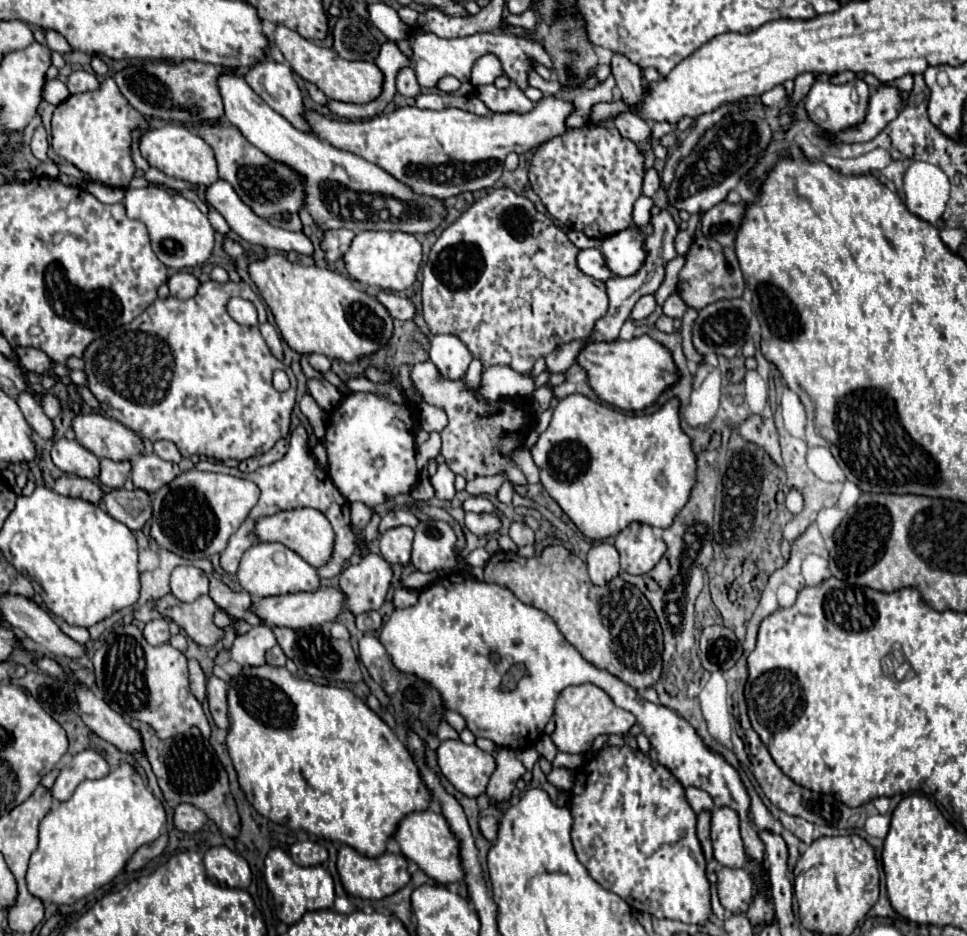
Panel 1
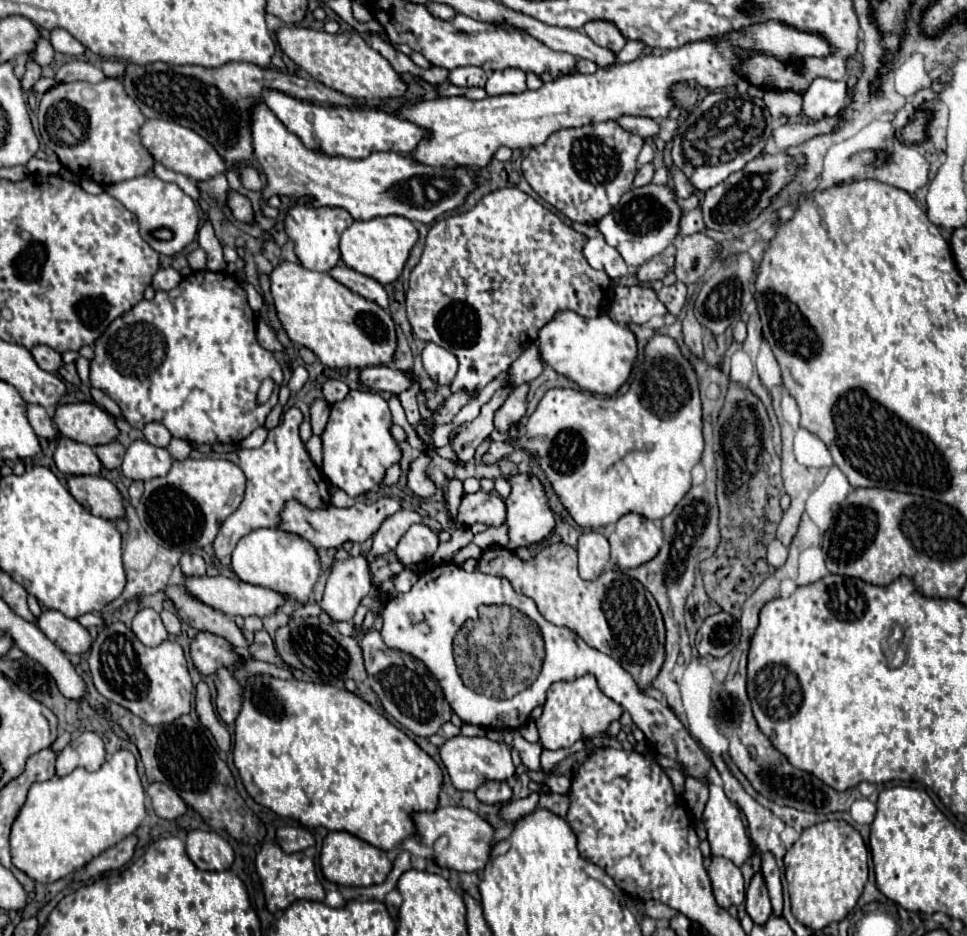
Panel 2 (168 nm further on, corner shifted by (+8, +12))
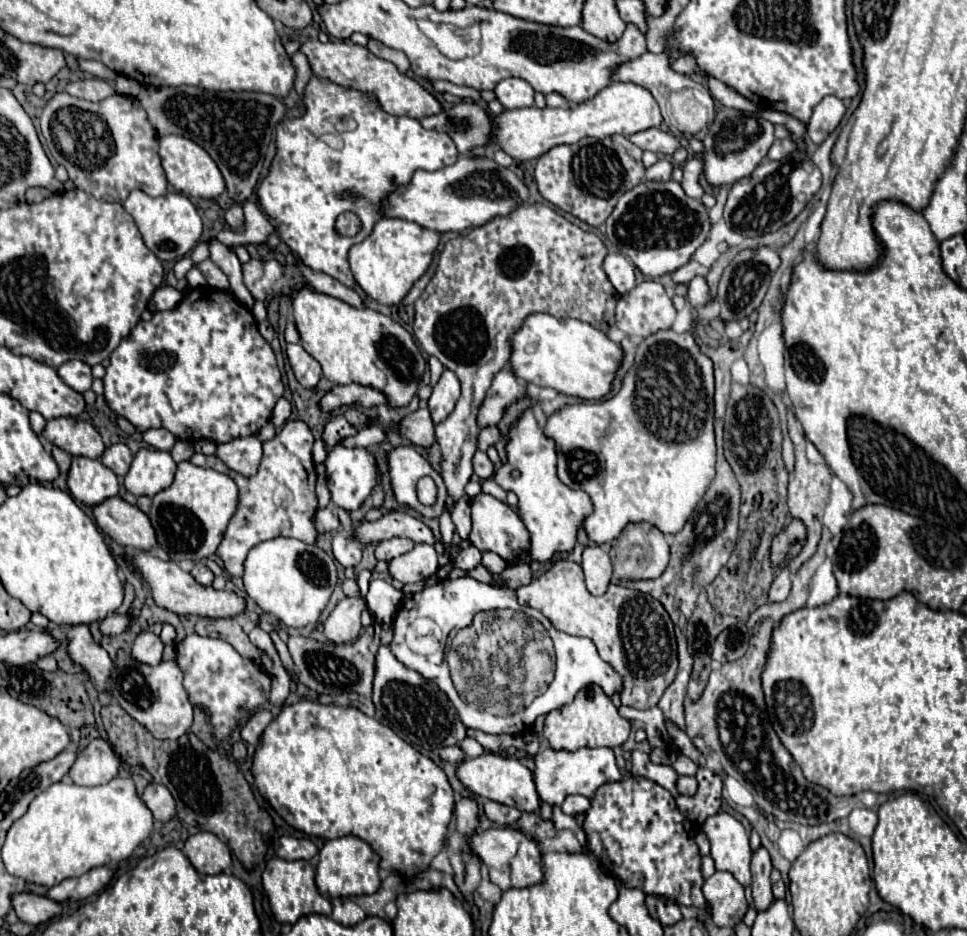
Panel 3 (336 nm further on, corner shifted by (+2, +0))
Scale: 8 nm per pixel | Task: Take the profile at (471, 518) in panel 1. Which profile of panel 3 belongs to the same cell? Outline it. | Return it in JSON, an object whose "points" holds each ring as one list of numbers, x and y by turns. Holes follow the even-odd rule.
{"points":[[478,494,472,500,472,532,470,532,468,540,480,552,486,552,486,550,496,552,508,564,518,562,522,558,522,554,530,550,530,532,526,530,518,512,514,508,510,508,506,502,500,502,490,494]]}

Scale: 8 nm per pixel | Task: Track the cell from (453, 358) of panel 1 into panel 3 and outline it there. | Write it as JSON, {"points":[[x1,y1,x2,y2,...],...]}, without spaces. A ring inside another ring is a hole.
{"points":[[444,370,440,382,432,388,432,394,428,398,428,410,430,410,434,424,438,424,450,416,450,412,456,406,458,396,460,396,460,380,456,378,454,372]]}

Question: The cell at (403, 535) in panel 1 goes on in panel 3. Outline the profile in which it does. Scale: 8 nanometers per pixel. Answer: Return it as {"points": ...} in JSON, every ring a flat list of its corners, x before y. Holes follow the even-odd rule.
{"points":[[390,538,384,542,378,542,376,546,376,558,378,560,386,560,390,562,392,558,410,552,410,548,414,548,414,542,408,538]]}

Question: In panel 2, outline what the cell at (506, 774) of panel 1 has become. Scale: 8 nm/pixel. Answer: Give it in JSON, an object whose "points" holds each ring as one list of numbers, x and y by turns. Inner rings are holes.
{"points":[[486,780,478,790,476,790,478,800,486,804,502,804,512,798,512,788,508,782,498,782,498,780]]}

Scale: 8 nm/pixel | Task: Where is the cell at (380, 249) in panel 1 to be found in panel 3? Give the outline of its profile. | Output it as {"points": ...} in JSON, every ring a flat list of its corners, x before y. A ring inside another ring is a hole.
{"points":[[384,216,372,234,350,248,350,268,358,286,378,304,396,306,410,292,412,284,428,270,440,242,440,232,422,228,414,222]]}

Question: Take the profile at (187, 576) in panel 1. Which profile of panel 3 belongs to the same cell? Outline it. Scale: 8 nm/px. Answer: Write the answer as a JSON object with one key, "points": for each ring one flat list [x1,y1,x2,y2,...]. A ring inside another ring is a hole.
{"points":[[198,562,194,568,192,568,192,572,190,572,200,584,204,584,204,586,210,586,212,584,212,580,214,580,214,574,212,574,212,570,208,568,208,566,204,566,202,562]]}

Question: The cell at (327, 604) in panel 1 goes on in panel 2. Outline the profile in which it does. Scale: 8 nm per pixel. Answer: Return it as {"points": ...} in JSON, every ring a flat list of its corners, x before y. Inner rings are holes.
{"points":[[200,576,200,578,186,578,186,588,188,592,202,600,204,604,228,614,228,616,270,616,270,614,276,614,284,604,286,604,286,596,276,592,276,590,270,590,270,588,264,588,264,586,254,586,254,584,246,584,238,578,224,578,224,576,216,576,216,578,210,578,210,576]]}

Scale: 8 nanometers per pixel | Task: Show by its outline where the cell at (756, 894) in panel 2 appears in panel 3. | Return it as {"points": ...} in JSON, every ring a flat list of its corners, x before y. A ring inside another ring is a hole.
{"points":[[758,848,752,852,752,896,754,896,754,906,756,910,766,910,774,896,772,896,772,888,770,888,770,872,772,872,772,864,770,864,770,856,766,852,766,848]]}

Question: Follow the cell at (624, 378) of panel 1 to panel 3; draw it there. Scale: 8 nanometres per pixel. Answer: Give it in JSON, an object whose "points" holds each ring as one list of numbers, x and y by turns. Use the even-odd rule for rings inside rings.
{"points":[[536,312,534,316,526,316,526,320,522,322,522,328,518,328,518,332,514,332,514,336,510,338,510,344,512,344,512,354,510,354,508,368,514,372,516,378,526,380,536,386,554,388,566,396,576,396,576,398,586,398,586,400,602,398,604,394,610,392,614,374,616,374,618,364,622,360,620,346,614,344,604,332,596,330,594,326,590,326,586,322,572,320,572,318,558,320,558,318,544,314,544,312]]}

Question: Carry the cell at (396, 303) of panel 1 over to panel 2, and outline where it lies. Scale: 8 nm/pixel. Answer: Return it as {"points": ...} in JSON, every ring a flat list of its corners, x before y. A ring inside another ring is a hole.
{"points":[[334,266,330,272,328,272,332,278,336,278,338,282,342,282,344,286,348,286,352,292,364,296,366,300,372,300,376,302,378,306,382,306,384,310,388,310,390,306,390,296,388,292,384,290,384,286,380,282,376,282,374,278,370,276,364,276,348,266]]}

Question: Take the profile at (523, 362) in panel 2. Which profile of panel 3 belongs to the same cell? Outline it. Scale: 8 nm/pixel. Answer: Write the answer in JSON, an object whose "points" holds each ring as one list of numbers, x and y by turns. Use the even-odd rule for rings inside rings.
{"points":[[502,368,498,376,492,380,492,386,486,392,482,408,478,410,478,426,494,426,500,422,508,404,526,396,524,384,512,374,510,368]]}

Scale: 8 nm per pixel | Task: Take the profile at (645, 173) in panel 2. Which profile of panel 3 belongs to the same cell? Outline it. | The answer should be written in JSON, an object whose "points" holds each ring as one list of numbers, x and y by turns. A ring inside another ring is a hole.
{"points":[[658,160,654,166,650,166,646,170,646,180,658,180,658,182,666,182,672,178,672,162,670,160]]}

